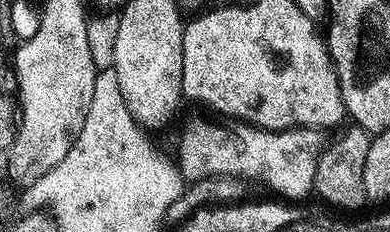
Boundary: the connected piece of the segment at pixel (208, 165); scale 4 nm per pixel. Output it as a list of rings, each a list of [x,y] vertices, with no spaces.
[[[196,117],[180,137],[178,168],[185,182],[201,181],[203,177],[235,177],[248,181],[261,181],[269,185],[281,198],[304,197],[313,192],[316,184],[316,160],[322,145],[316,142],[311,128],[258,129],[254,125],[235,119],[203,121]]]

